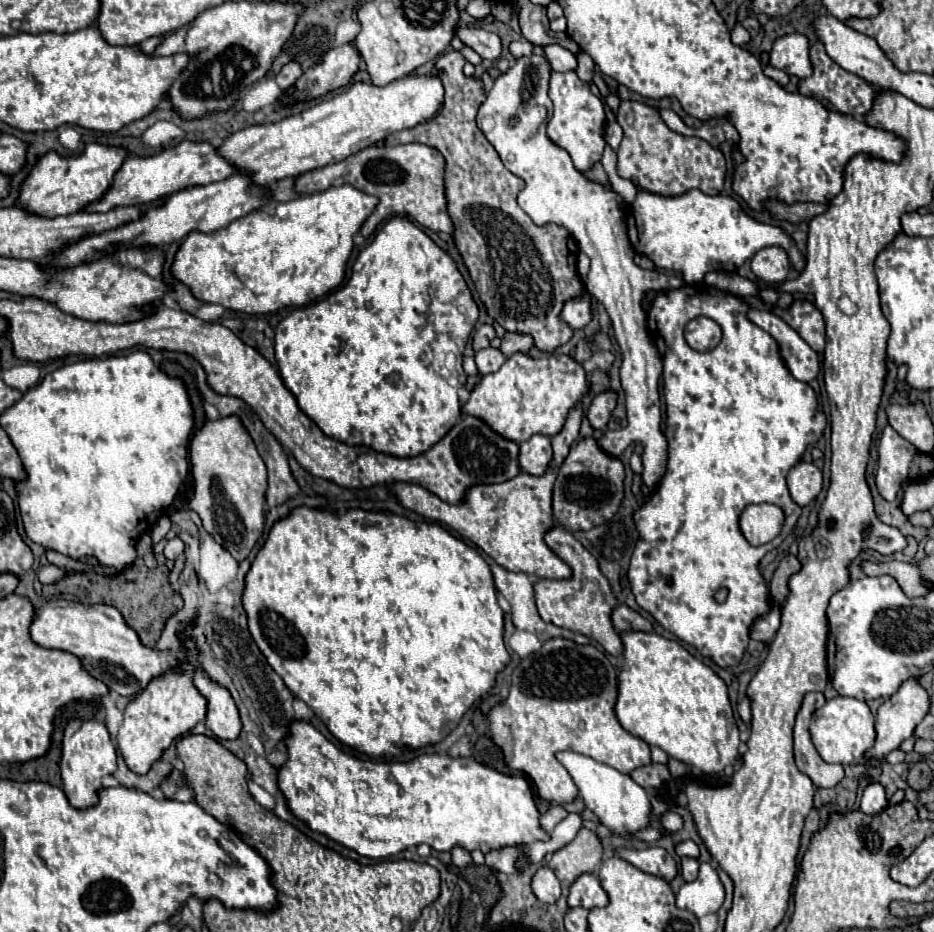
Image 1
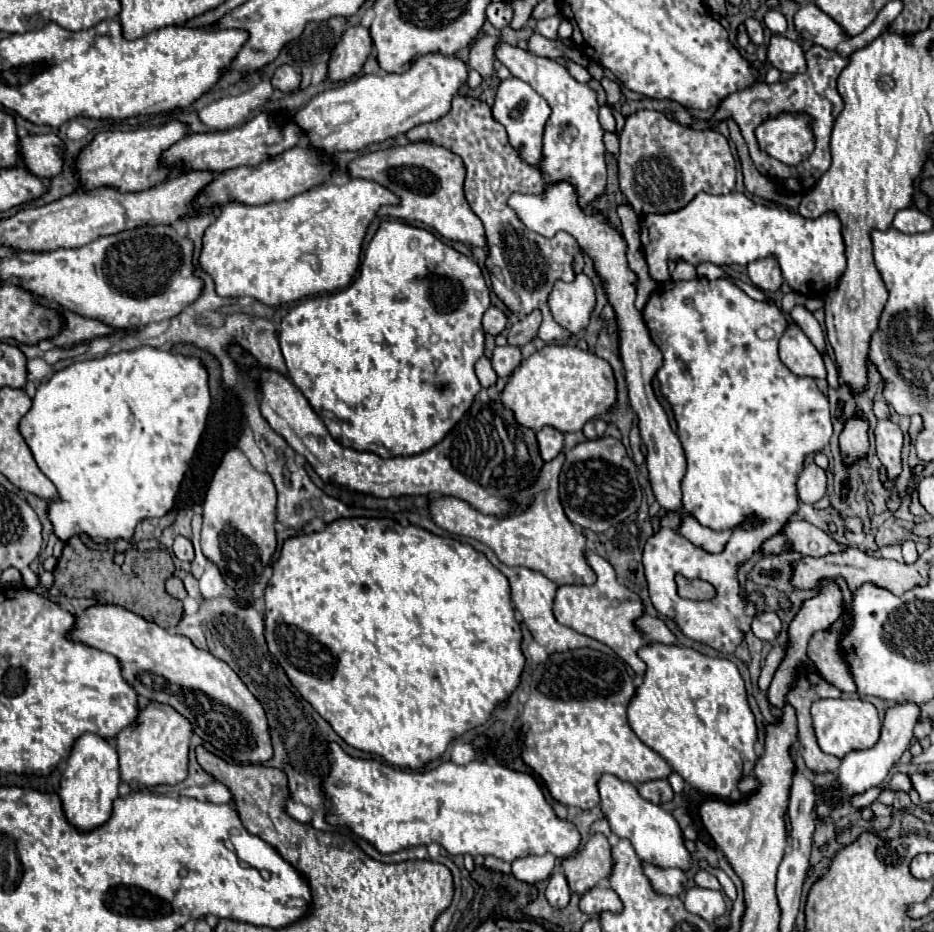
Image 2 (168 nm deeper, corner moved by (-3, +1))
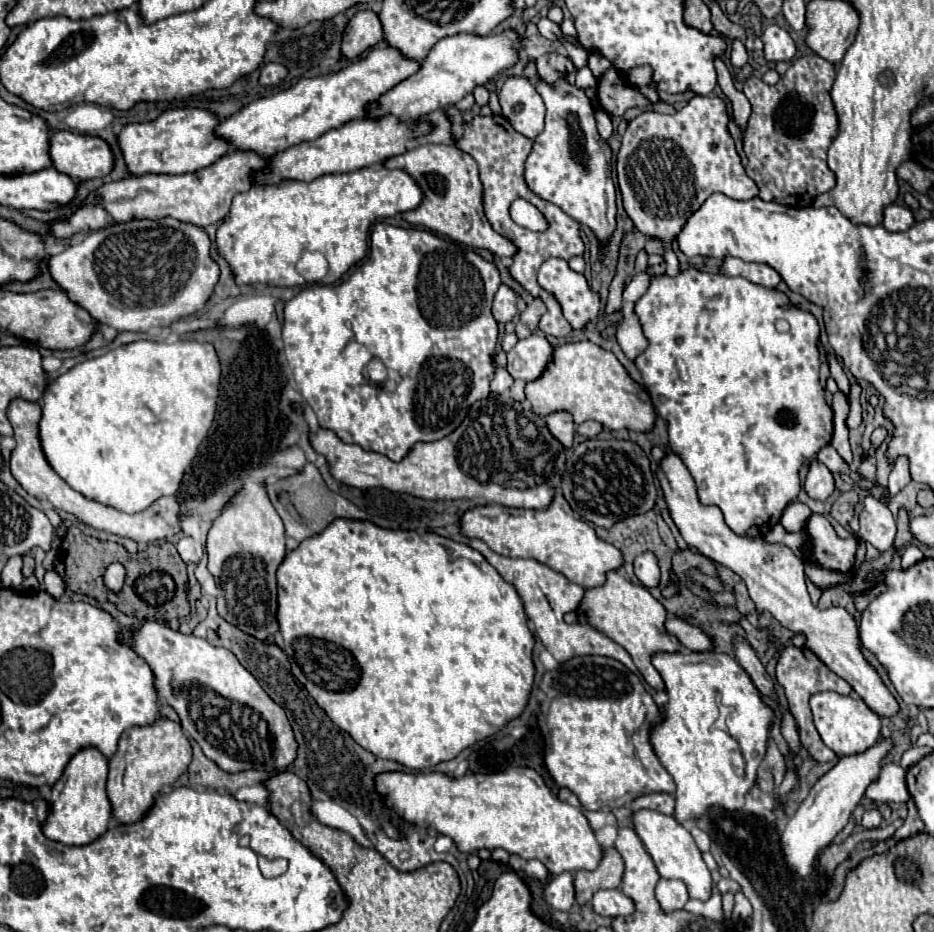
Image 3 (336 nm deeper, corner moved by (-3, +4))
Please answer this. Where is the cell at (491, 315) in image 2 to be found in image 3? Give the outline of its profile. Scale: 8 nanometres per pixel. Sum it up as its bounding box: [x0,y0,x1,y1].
[493,284,517,322]

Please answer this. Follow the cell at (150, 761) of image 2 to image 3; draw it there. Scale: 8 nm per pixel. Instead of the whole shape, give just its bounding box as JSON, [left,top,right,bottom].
[107,720,191,824]

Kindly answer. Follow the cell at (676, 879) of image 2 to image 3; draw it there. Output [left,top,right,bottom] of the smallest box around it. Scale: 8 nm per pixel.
[655,878,689,914]

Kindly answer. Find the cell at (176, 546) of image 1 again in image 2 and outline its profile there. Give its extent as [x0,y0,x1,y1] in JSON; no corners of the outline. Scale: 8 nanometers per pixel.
[173,537,193,561]

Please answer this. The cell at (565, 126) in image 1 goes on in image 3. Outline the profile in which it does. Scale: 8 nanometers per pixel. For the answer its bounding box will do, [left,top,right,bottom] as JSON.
[525,82,617,260]

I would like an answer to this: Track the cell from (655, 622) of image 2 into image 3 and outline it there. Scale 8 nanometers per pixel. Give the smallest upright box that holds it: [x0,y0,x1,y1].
[665,618,713,652]

